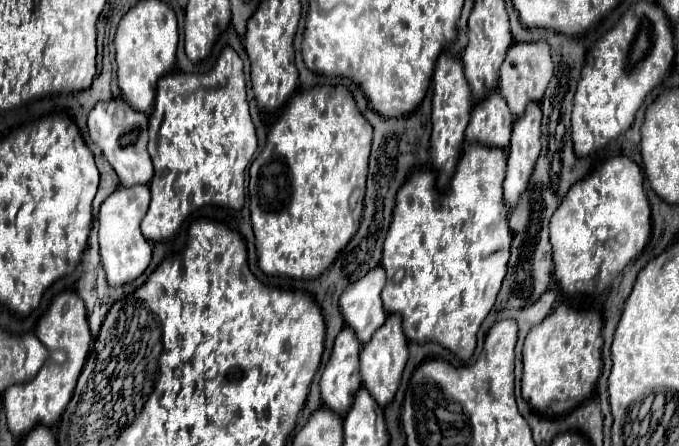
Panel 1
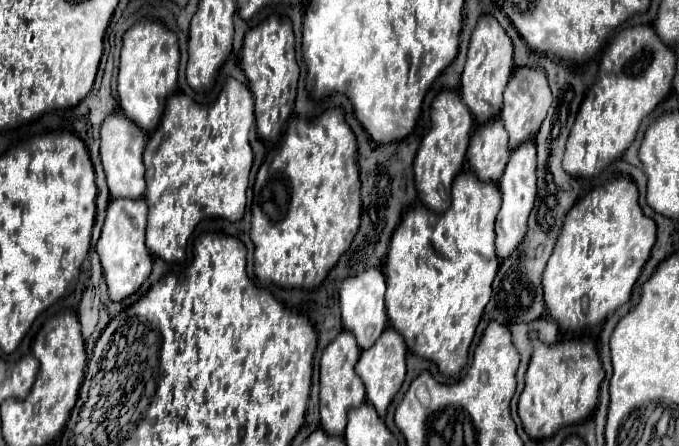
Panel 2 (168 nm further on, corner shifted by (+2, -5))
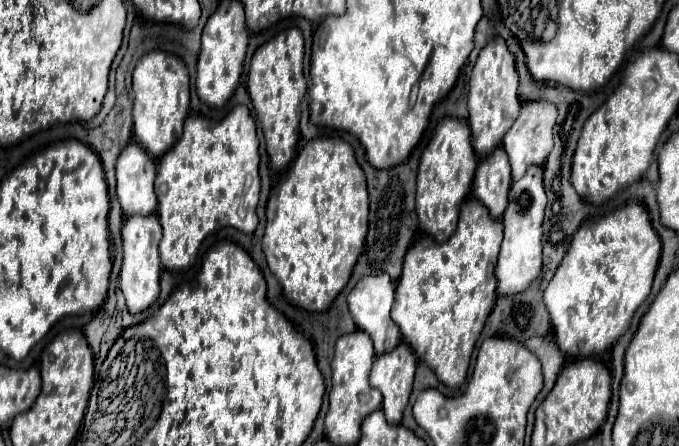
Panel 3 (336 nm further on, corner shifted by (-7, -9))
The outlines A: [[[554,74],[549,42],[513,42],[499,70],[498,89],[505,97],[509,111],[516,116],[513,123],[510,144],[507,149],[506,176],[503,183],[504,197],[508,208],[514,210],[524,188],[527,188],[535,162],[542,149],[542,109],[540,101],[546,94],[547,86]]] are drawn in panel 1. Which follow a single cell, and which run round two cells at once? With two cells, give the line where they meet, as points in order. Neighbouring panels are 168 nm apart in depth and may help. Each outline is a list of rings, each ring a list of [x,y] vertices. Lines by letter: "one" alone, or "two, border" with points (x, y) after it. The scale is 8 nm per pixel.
A: two, border (539, 102), (530, 101), (525, 106), (522, 114), (516, 118)

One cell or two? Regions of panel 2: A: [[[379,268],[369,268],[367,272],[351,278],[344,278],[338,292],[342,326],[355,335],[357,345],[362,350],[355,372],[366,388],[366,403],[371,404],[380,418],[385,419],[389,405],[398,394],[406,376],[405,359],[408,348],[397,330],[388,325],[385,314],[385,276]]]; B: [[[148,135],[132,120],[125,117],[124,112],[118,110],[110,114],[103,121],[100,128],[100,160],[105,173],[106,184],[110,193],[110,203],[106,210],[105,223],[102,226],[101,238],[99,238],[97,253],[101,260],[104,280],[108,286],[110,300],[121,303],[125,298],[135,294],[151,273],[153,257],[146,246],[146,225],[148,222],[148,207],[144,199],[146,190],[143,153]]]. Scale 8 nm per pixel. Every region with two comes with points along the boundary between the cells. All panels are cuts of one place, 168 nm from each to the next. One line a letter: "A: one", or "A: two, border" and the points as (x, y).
A: two, border (388, 325), (376, 341), (362, 351)
B: two, border (143, 198), (133, 199), (122, 196), (110, 199)

